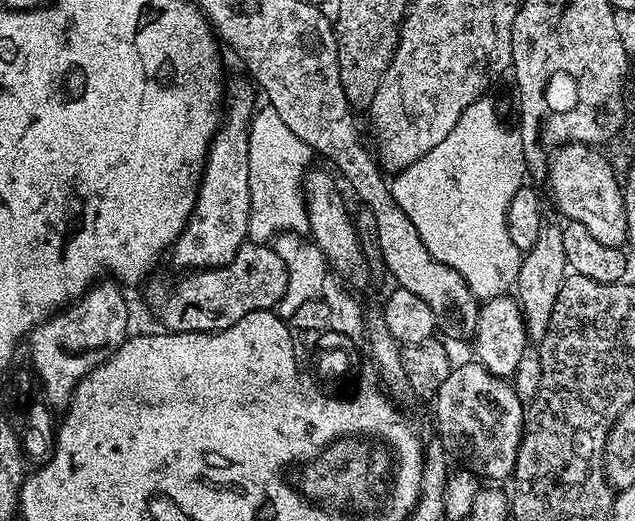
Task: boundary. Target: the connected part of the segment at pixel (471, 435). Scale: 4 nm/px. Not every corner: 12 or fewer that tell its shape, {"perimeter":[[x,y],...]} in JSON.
{"perimeter":[[454,368],[434,399],[440,442],[472,474],[513,477],[526,402]]}

